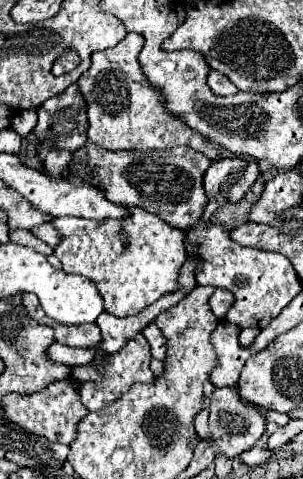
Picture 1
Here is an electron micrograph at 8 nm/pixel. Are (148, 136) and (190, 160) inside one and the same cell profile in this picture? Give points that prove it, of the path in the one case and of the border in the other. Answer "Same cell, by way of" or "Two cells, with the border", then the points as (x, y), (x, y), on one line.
Two cells, with the border (112, 151), (150, 153), (150, 151), (162, 152), (163, 150), (172, 150), (179, 146), (188, 146), (204, 154), (212, 161)

